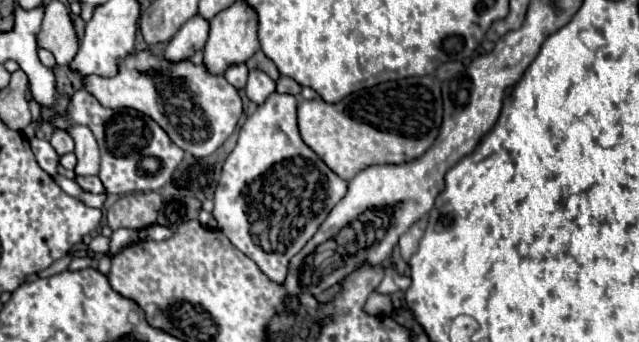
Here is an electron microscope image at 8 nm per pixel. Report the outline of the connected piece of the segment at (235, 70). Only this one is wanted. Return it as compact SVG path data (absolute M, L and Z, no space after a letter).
M236 63L236 65L230 65L224 73L226 81L230 85L234 85L236 89L242 89L246 85L246 79L248 79L248 67L246 63Z

